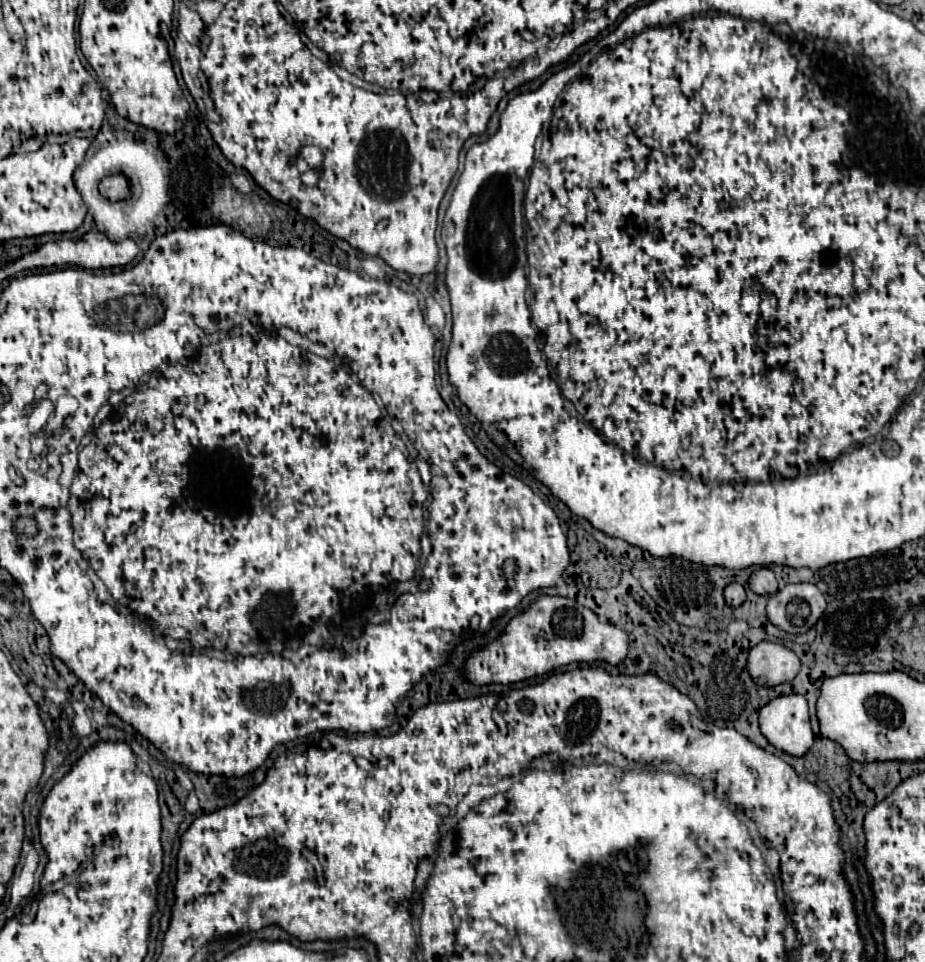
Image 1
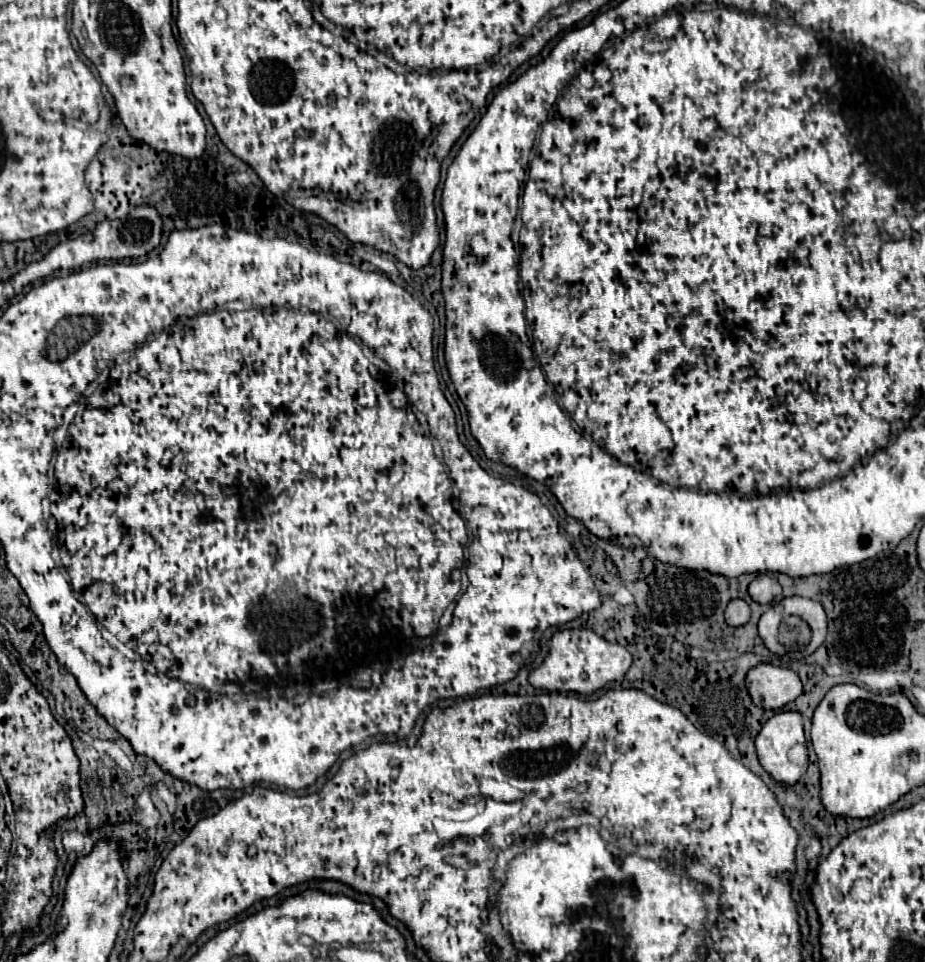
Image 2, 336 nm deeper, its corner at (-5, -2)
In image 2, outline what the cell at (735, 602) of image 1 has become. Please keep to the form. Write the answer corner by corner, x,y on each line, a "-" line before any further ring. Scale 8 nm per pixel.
732,599
726,607
726,623
732,627
740,627
748,623
750,619
750,607
744,599

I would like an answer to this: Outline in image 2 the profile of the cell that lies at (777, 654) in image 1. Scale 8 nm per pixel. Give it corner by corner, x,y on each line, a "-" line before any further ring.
760,663
746,675
746,687
752,701
764,709
780,709
802,693
800,677
788,667

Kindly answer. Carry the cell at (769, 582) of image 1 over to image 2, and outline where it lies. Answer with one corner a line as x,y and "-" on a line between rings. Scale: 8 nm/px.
760,573
760,575
750,583
748,593
750,593
750,597
752,597
754,601
758,601
758,603
774,603
774,601
782,595
782,587
780,587
780,583
778,583
774,577
770,577
770,575
766,575
766,573

